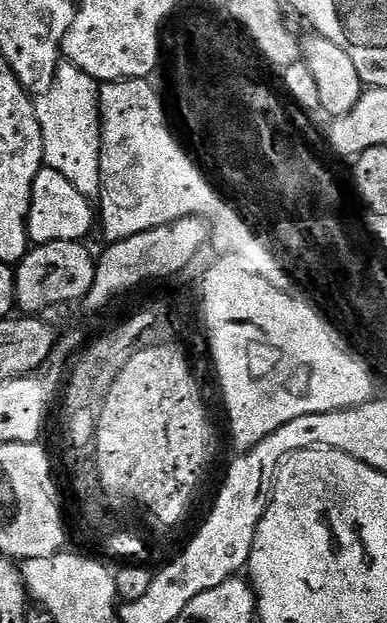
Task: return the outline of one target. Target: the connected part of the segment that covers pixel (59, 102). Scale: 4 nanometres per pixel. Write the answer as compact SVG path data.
M68 66L54 67L47 81L47 91L33 104L37 124L37 145L39 162L42 167L51 166L57 171L56 177L70 197L79 202L92 193L95 183L93 176L93 89L94 85L85 80Z

